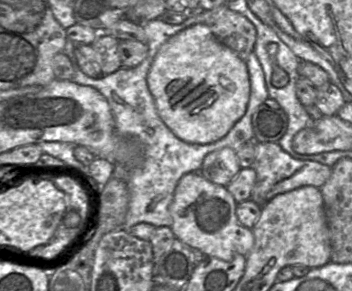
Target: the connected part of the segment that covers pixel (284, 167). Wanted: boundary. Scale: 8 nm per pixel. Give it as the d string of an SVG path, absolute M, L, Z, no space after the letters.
M254 142L255 159L251 168L256 172L250 200L263 207L273 197L303 186L320 188L330 177L330 166L309 160L297 160L284 151L278 142Z

